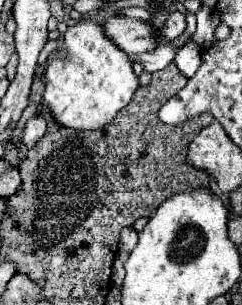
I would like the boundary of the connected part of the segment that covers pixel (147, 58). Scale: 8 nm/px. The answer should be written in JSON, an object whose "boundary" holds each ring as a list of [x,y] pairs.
{"boundary":[[[165,41],[157,49],[147,51],[147,53],[131,55],[129,59],[131,59],[131,63],[141,63],[145,73],[155,73],[155,71],[167,67],[173,61],[173,57],[177,55],[177,51],[179,51],[179,47],[173,47],[173,43]]]}

